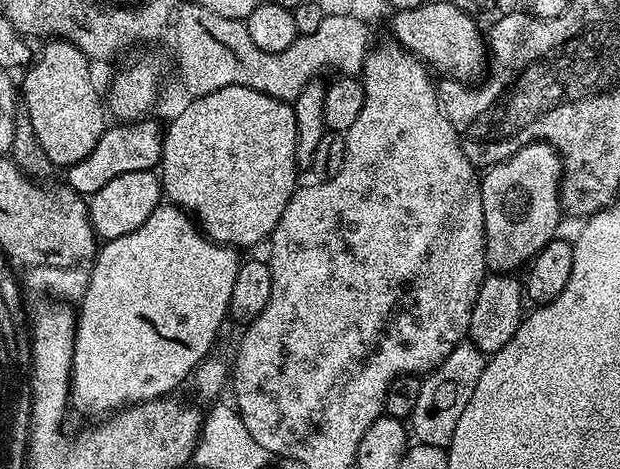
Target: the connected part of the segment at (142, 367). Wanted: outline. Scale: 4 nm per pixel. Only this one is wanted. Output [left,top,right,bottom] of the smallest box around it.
[69,204,240,420]

